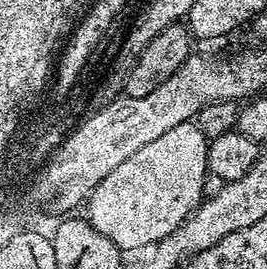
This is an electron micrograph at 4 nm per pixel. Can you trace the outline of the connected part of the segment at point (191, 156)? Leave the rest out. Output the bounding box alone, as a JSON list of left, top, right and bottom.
[86,122,209,250]

